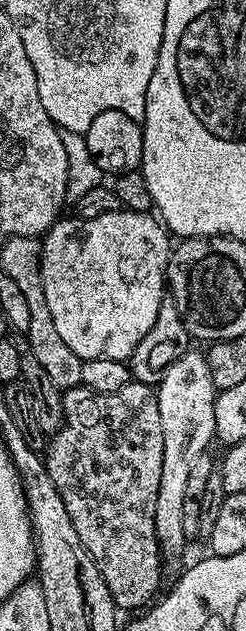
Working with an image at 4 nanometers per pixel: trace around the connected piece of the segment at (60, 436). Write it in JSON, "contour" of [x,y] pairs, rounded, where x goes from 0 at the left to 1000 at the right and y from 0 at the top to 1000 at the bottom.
{"contour":[[[549,602],[520,605],[512,615],[443,624],[402,624],[378,618],[354,618],[346,612],[317,610],[256,620],[256,639],[260,669],[244,680],[207,689],[187,707],[187,715],[195,713],[187,737],[203,748],[203,761],[220,761],[220,773],[236,773],[236,786],[252,786],[252,799],[268,799],[268,811],[285,811],[285,824],[301,824],[301,843],[317,843],[317,856],[333,856],[333,862],[398,894],[398,906],[415,906],[415,919],[431,919],[431,932],[447,932],[447,945],[472,962],[492,968],[553,965],[565,968],[638,946],[634,933],[650,929],[650,891],[659,892],[642,849],[626,843],[626,792],[642,786],[642,761],[659,761],[659,710],[667,708],[659,659],[642,653],[634,620],[606,607]]]}

